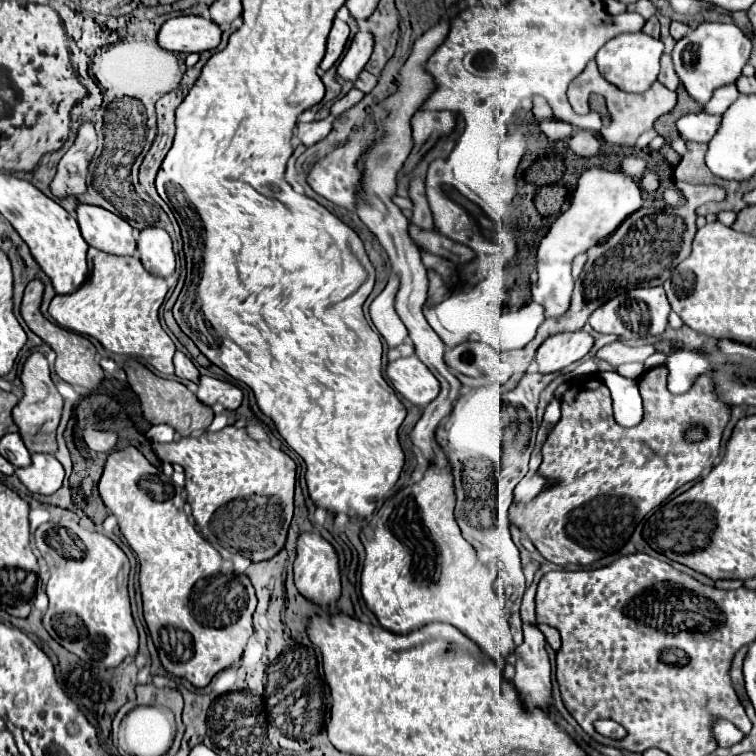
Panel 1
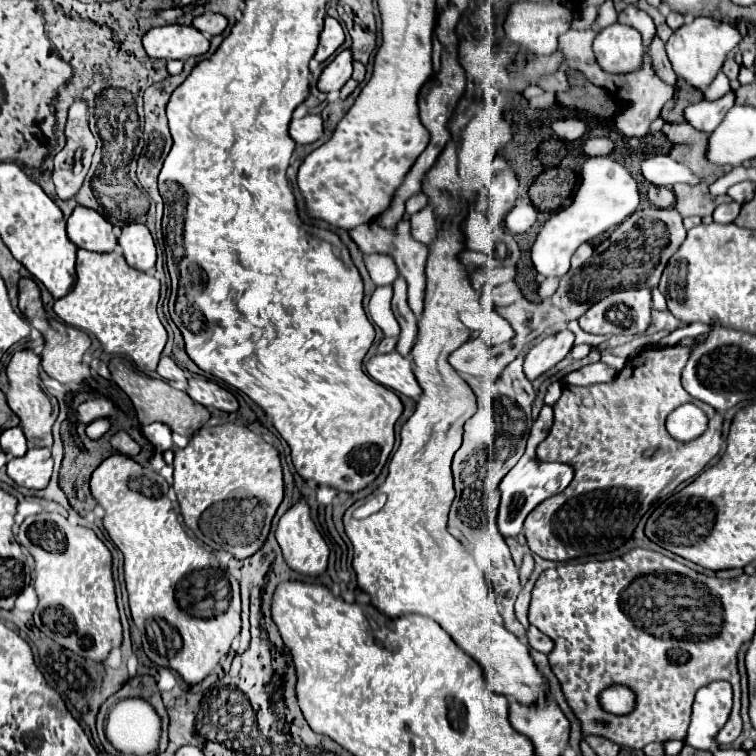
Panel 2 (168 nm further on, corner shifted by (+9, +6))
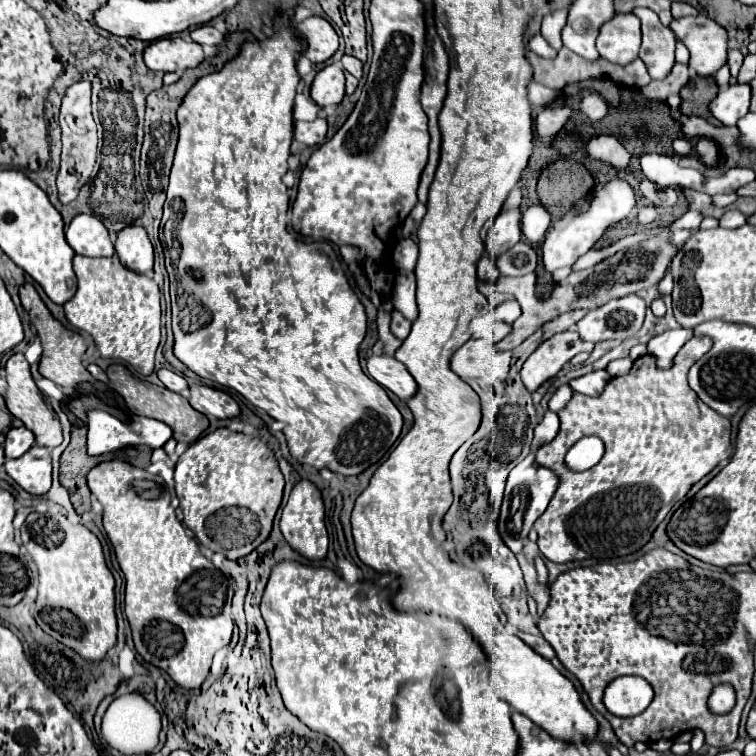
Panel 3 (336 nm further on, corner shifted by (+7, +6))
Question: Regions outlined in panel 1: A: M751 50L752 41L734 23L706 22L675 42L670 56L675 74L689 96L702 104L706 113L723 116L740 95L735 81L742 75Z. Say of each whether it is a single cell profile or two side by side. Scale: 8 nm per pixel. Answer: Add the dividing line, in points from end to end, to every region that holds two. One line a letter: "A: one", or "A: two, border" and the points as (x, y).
A: two, border (734, 83), (728, 82), (720, 86), (703, 107)

